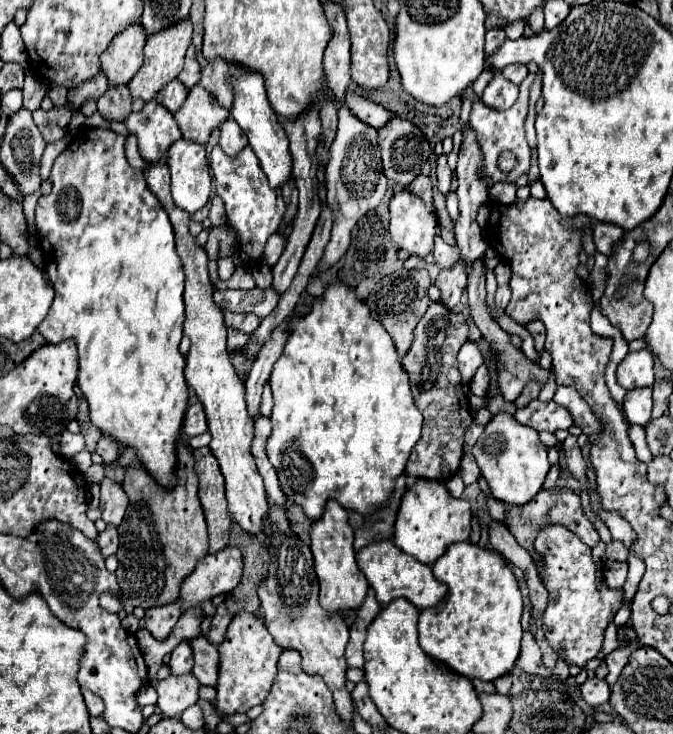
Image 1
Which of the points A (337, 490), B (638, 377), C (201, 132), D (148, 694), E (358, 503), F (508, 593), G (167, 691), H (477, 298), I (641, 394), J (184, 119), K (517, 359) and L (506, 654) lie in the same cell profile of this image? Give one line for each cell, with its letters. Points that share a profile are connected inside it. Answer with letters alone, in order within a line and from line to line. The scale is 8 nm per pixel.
A E
B
C J
D
F L
G
H K
I

